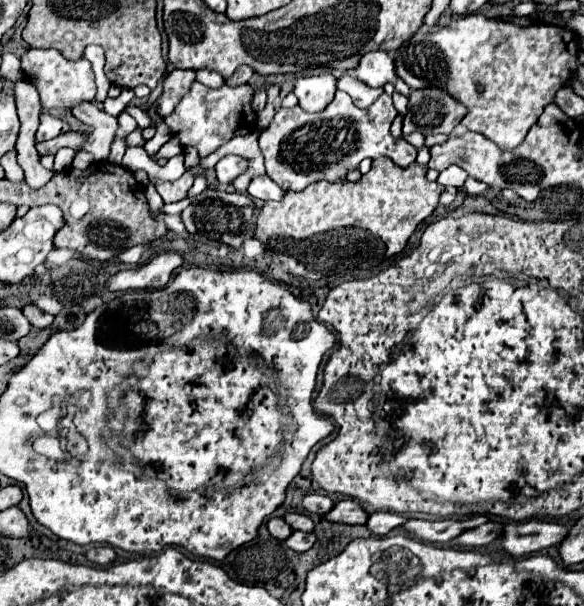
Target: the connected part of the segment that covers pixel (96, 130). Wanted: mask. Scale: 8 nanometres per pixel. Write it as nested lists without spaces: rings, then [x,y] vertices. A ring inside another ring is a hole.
[[[81,102],[81,104],[73,106],[71,114],[77,120],[83,120],[83,124],[91,126],[87,132],[87,140],[85,140],[85,144],[79,146],[79,150],[91,152],[93,158],[99,162],[107,160],[109,148],[111,148],[111,142],[113,142],[113,136],[117,130],[117,118],[105,114],[91,102]]]

